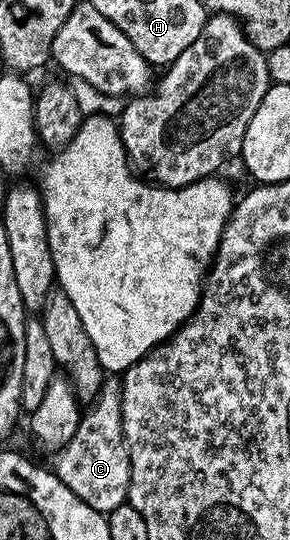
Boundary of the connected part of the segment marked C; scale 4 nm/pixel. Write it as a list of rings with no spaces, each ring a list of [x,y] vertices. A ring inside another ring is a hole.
[[[109,377],[101,384],[101,394],[88,404],[79,421],[79,429],[67,441],[67,445],[56,452],[57,460],[51,463],[54,475],[75,493],[91,509],[108,513],[119,509],[129,498],[129,454],[123,437],[121,416],[121,385],[116,378]]]

